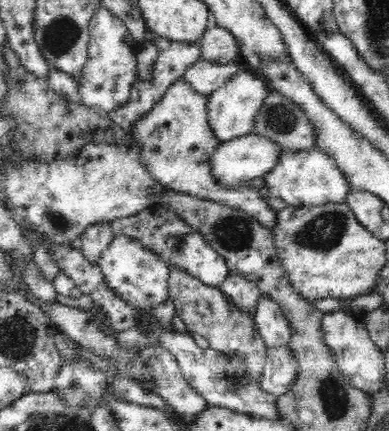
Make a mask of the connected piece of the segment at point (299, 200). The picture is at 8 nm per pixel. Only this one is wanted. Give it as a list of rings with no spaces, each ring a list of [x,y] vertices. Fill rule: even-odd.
[[[317,147],[307,150],[282,150],[276,165],[266,174],[262,176],[266,185],[264,192],[284,200],[288,206],[308,207],[316,205],[324,205],[326,203],[344,203],[348,193],[350,193],[350,183],[344,177],[343,171],[336,165],[336,162]]]

